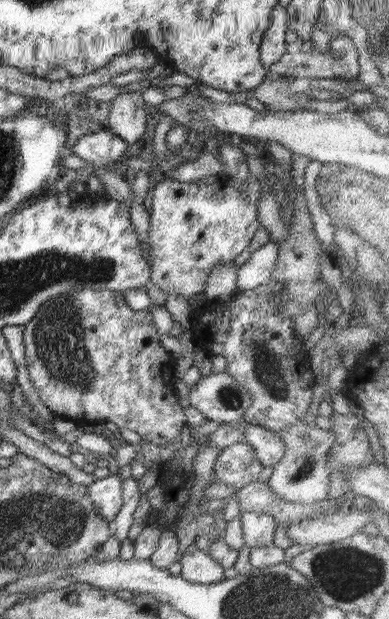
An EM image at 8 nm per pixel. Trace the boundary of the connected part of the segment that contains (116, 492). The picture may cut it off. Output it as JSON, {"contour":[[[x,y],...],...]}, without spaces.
{"contour":[[[115,472],[102,479],[96,479],[88,487],[89,498],[96,512],[111,522],[116,518],[123,504],[122,480]]]}

